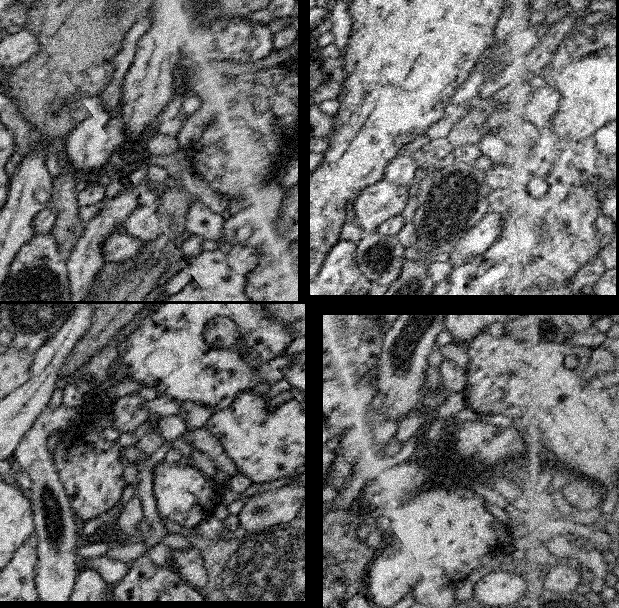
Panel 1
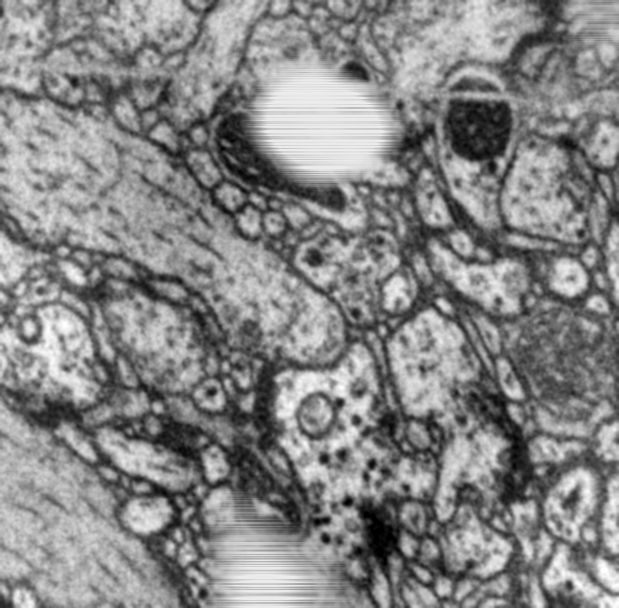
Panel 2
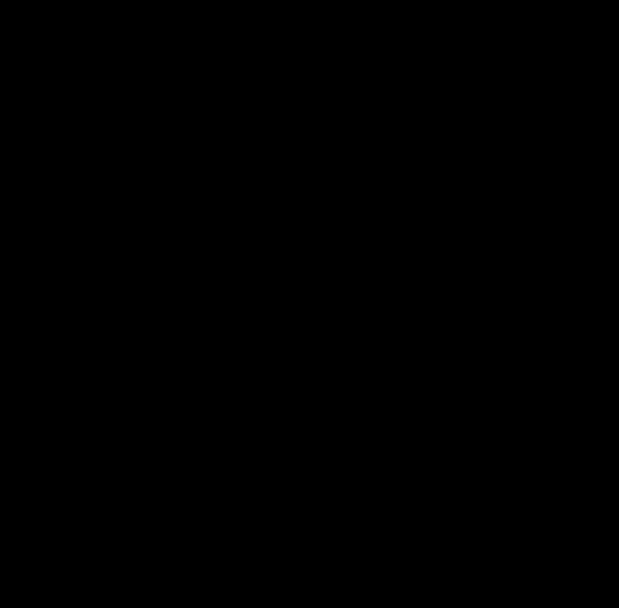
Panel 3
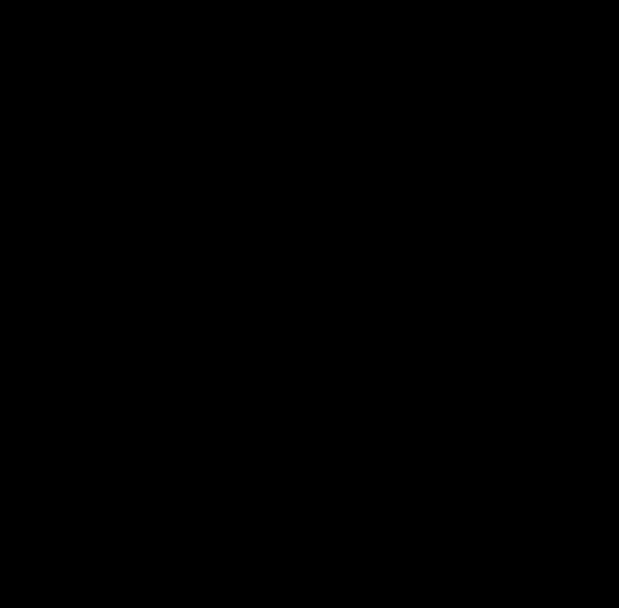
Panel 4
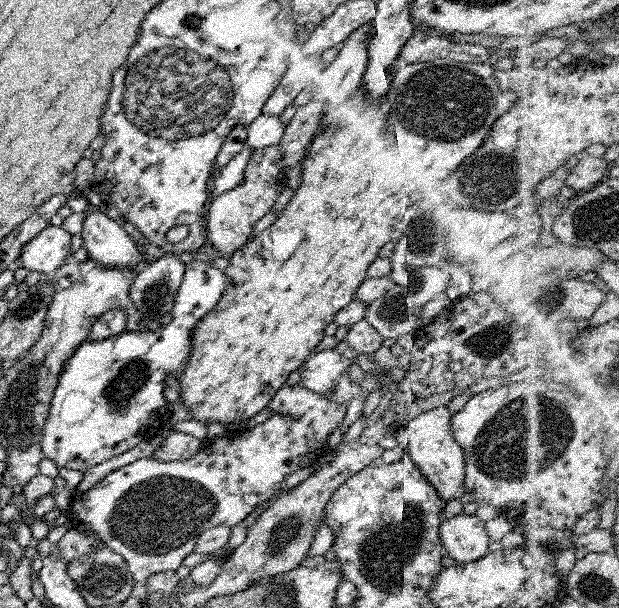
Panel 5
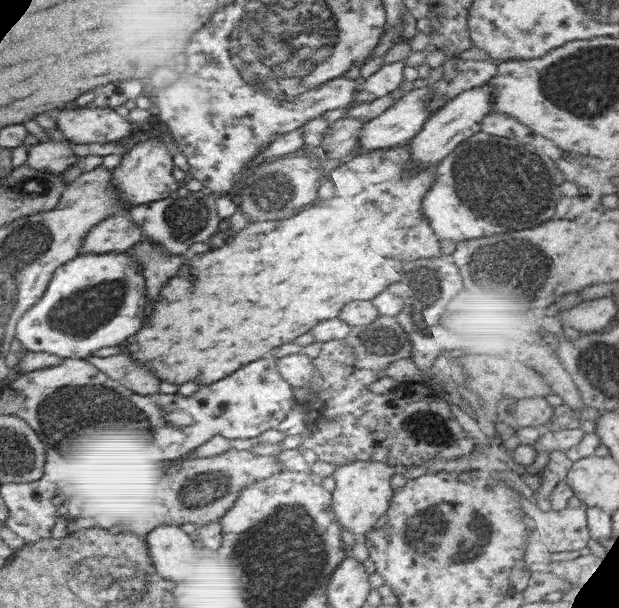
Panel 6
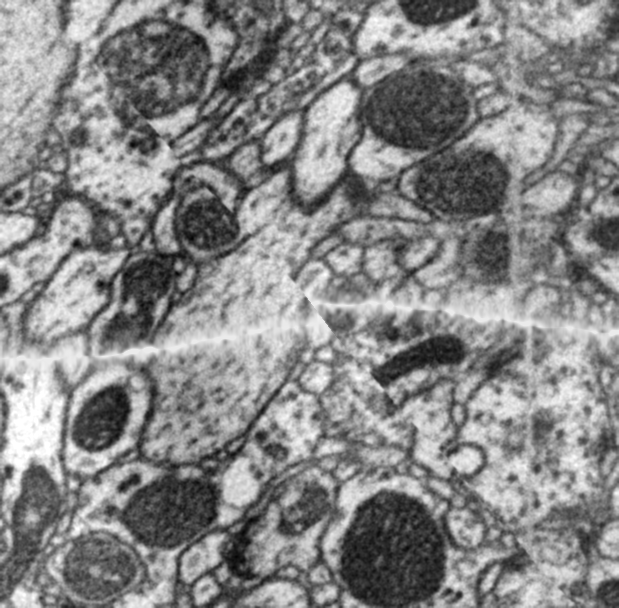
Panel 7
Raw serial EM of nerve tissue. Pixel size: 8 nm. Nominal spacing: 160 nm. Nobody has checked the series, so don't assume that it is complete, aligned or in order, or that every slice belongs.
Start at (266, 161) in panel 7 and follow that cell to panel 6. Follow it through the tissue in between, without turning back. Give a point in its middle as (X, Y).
(397, 126)

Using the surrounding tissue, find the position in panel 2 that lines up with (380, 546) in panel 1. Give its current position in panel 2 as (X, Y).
(527, 271)

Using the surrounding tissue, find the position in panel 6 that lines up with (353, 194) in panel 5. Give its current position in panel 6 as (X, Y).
(393, 196)

